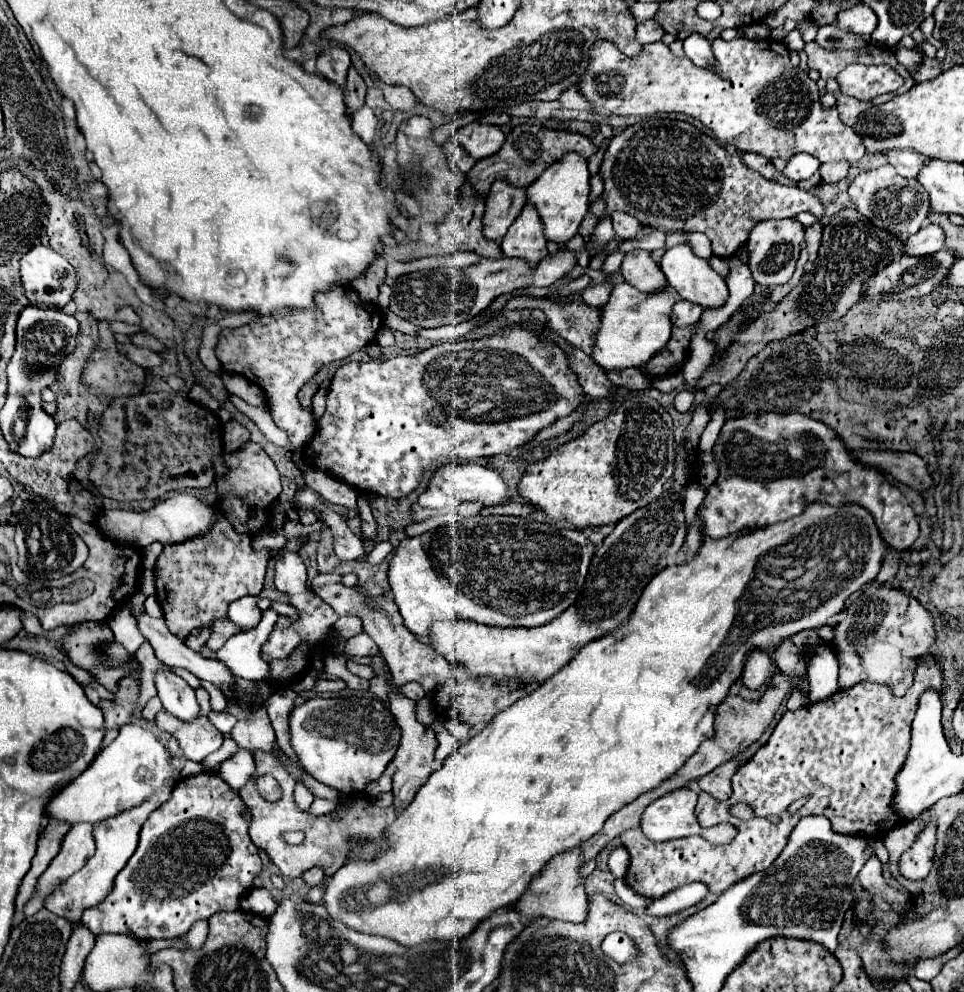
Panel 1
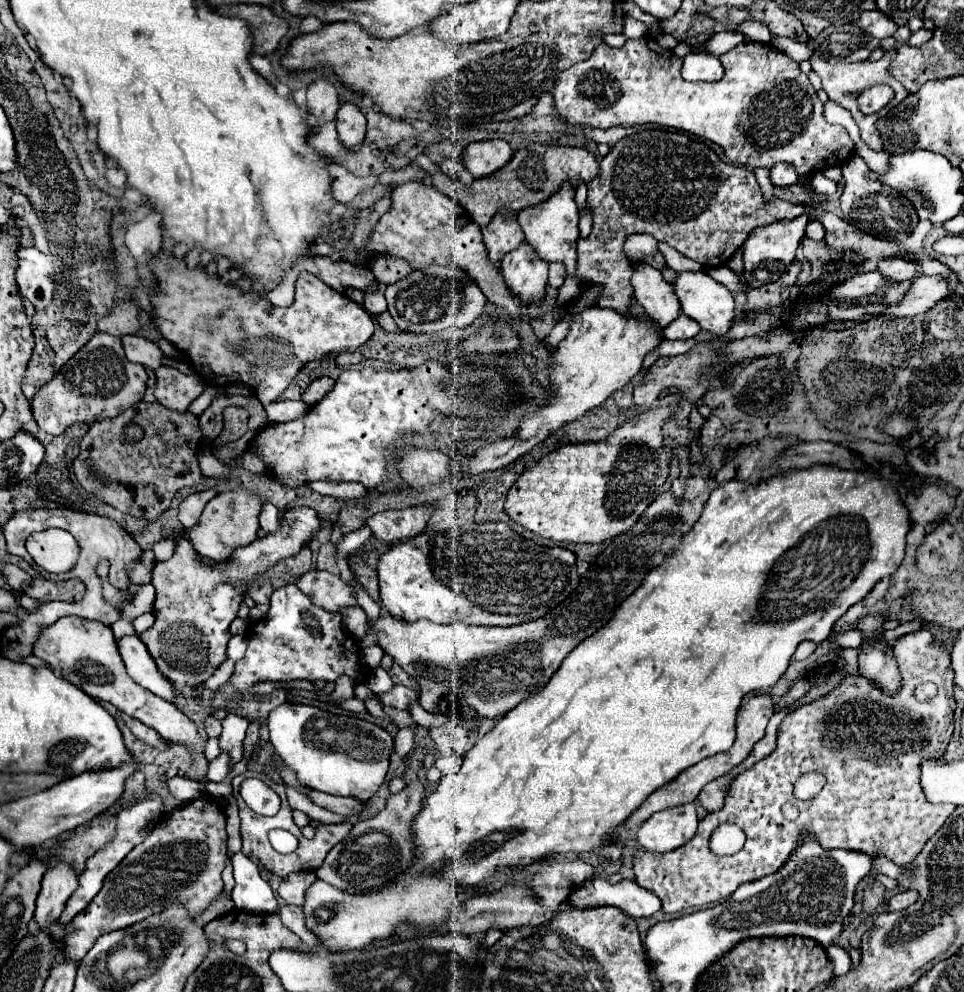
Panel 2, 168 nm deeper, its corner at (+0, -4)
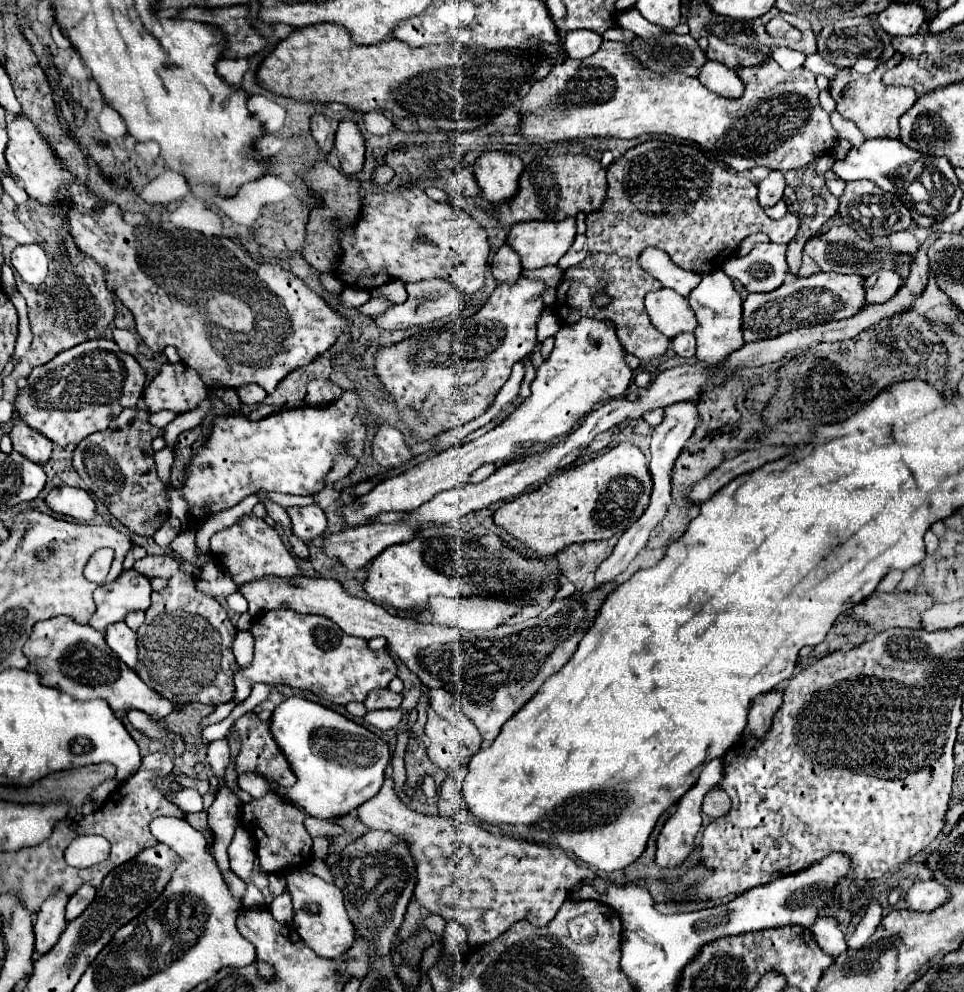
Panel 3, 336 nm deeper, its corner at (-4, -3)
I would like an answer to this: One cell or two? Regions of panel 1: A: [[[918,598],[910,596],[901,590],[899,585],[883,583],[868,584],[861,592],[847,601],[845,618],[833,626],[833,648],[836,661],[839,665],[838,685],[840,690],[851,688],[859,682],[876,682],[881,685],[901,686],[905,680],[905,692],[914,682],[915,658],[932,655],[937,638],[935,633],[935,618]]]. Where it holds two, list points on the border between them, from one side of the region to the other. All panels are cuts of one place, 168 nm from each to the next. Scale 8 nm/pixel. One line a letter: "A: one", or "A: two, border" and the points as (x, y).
A: one

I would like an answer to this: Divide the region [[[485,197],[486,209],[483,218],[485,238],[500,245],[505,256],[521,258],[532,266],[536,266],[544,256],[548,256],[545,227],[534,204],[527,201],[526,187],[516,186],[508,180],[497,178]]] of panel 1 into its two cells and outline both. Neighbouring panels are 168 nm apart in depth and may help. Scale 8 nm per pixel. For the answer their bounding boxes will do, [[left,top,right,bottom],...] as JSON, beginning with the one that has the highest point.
[[483,178,527,245],[500,201,548,266]]

